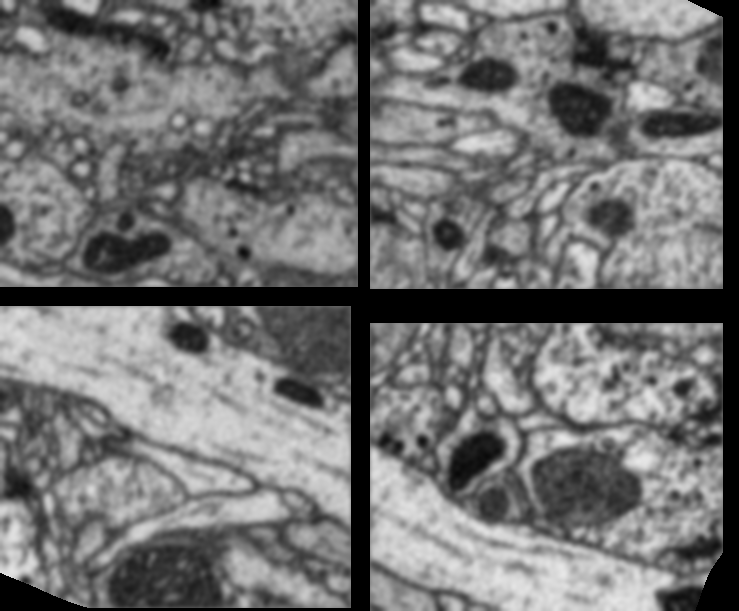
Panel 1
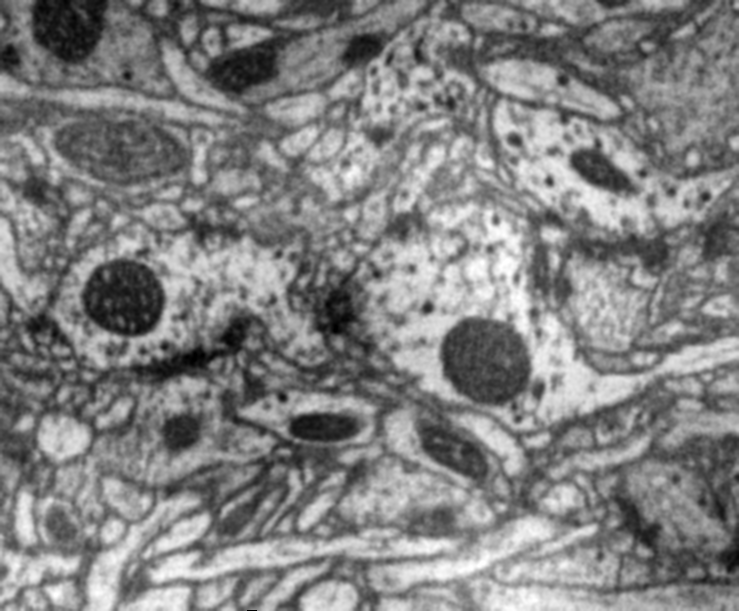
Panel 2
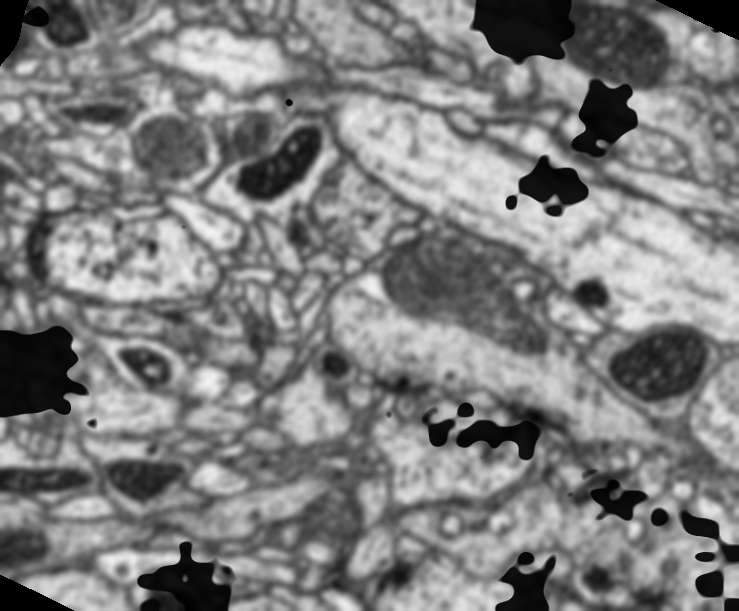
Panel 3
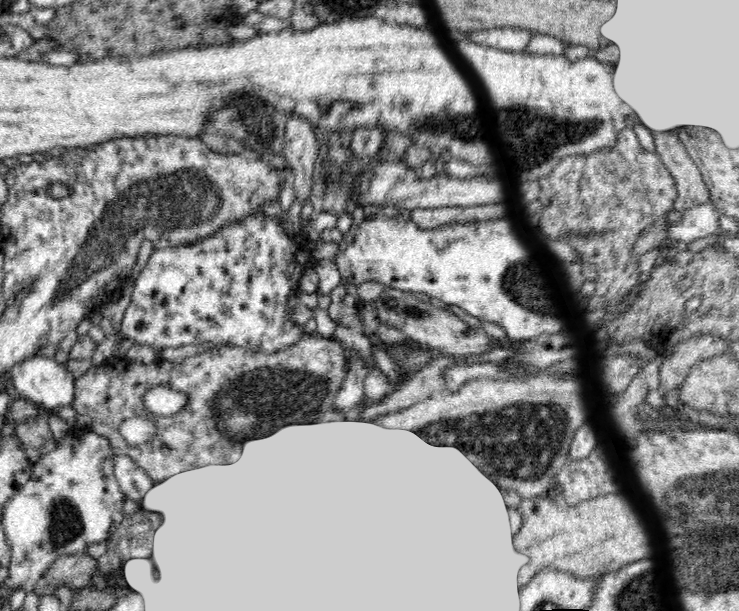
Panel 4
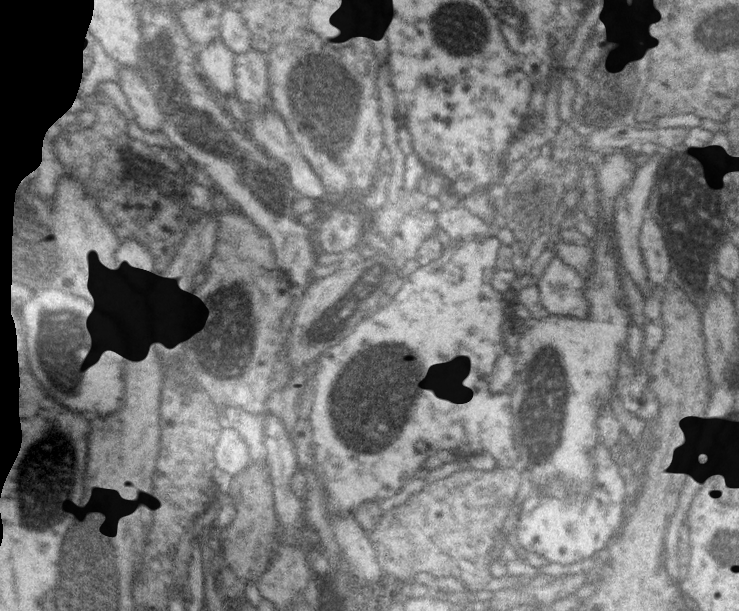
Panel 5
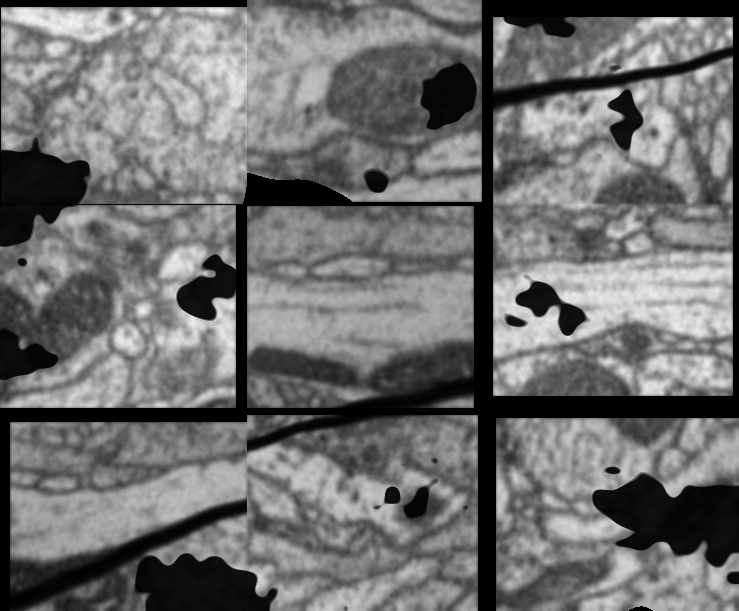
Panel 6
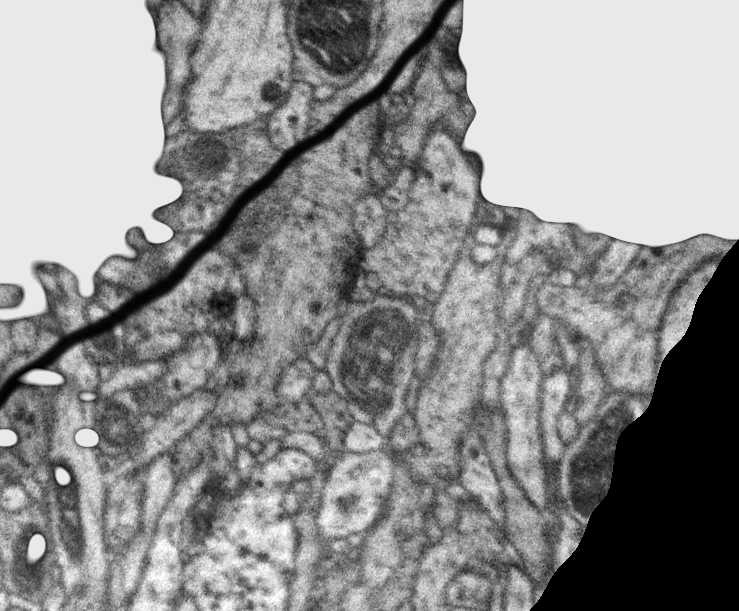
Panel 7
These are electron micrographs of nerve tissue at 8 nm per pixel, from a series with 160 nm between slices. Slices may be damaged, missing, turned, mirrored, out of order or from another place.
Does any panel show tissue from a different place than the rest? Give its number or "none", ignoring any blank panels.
none

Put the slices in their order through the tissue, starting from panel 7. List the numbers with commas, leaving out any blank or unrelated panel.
7, 3, 1, 6, 4, 5, 2

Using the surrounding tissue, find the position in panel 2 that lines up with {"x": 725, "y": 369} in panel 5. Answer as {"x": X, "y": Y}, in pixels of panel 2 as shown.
{"x": 434, "y": 7}

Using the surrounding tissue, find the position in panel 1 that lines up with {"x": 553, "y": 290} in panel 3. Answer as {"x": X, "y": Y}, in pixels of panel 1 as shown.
{"x": 217, "y": 330}

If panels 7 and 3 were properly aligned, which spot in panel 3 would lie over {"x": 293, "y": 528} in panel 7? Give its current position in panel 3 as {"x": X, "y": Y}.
{"x": 140, "y": 314}

